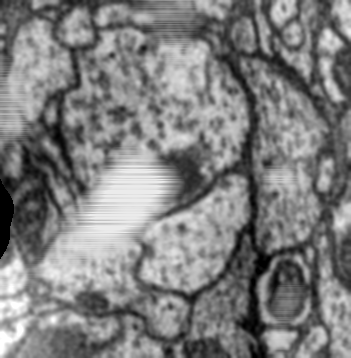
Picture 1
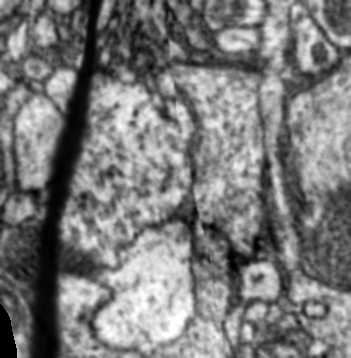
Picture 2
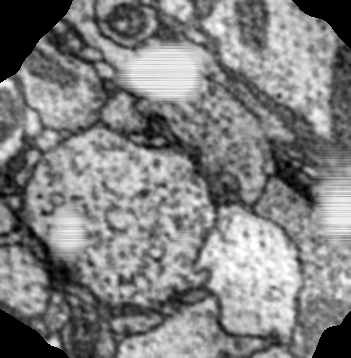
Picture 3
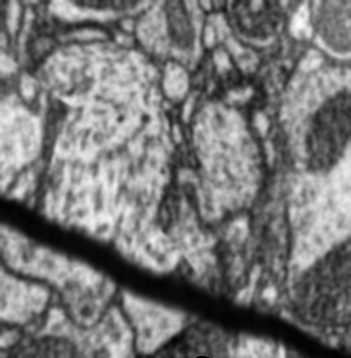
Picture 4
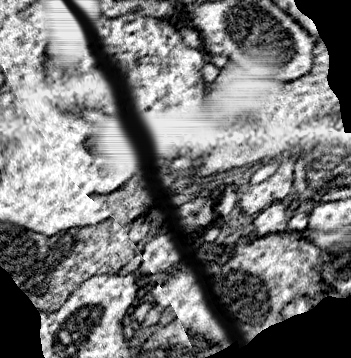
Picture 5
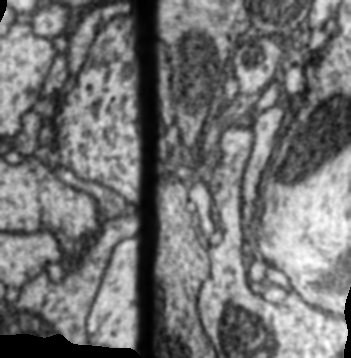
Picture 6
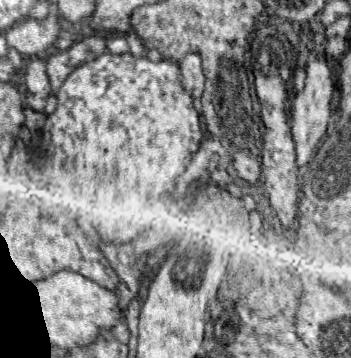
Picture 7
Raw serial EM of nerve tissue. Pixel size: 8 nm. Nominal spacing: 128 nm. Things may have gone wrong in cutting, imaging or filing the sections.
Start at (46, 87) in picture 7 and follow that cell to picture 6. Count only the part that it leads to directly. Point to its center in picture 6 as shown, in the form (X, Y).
(53, 84)

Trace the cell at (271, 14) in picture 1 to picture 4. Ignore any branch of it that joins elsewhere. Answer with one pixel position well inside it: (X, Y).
(260, 29)

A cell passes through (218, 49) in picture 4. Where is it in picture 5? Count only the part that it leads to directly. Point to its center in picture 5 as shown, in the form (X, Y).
(266, 171)

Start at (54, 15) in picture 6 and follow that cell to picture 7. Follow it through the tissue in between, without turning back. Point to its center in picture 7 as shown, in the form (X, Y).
(2, 71)

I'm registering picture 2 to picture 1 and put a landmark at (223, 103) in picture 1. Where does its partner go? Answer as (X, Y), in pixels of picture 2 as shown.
(167, 140)

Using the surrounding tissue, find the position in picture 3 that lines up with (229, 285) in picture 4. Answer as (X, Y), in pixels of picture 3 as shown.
(300, 185)

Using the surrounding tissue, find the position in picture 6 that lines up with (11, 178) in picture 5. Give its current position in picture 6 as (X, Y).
(116, 309)

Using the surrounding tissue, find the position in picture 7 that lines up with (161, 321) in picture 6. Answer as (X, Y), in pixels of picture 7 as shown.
(239, 346)

